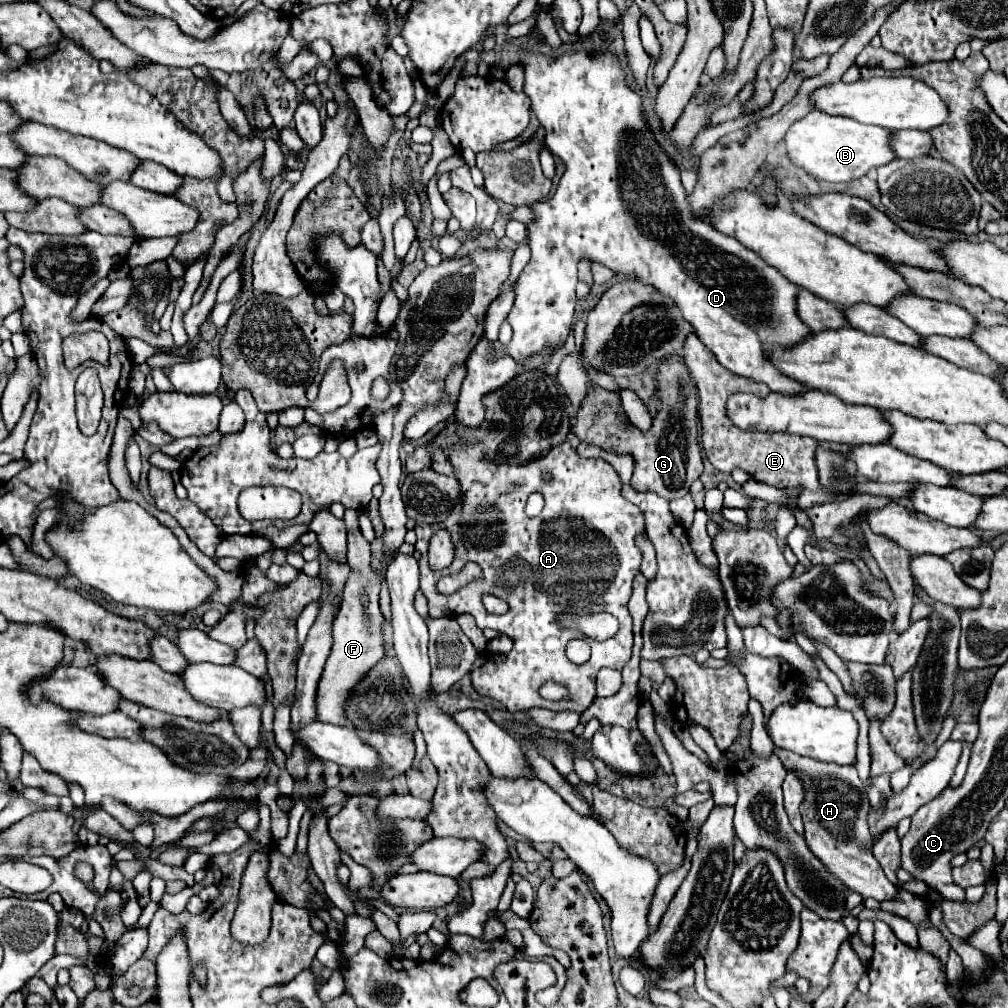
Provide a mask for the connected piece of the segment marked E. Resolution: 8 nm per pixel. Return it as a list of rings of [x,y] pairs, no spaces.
[[[691,333],[683,347],[681,347],[683,361],[699,389],[699,419],[701,419],[701,445],[705,451],[705,457],[711,461],[711,465],[717,471],[731,473],[733,469],[743,469],[751,473],[751,477],[759,483],[771,485],[775,489],[809,489],[817,491],[821,487],[819,473],[815,465],[815,449],[817,441],[811,437],[801,435],[789,435],[789,433],[775,433],[775,435],[763,435],[763,433],[749,433],[737,429],[727,413],[725,413],[725,401],[731,393],[749,391],[757,395],[769,393],[769,387],[765,383],[751,381],[741,375],[733,375],[729,369],[725,369],[715,355],[709,349],[703,349],[701,341]]]

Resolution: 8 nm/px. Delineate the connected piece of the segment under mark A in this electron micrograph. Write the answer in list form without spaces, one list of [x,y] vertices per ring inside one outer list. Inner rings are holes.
[[[565,441],[559,447],[551,449],[545,457],[539,457],[527,465],[493,465],[485,461],[481,445],[471,445],[467,449],[447,449],[445,455],[457,469],[457,479],[461,483],[461,503],[455,505],[451,511],[449,519],[439,523],[441,529],[449,529],[453,535],[453,543],[457,545],[455,549],[455,559],[451,567],[445,571],[429,571],[427,565],[427,545],[431,535],[437,531],[437,523],[427,525],[427,523],[417,523],[415,533],[417,533],[417,543],[415,549],[421,551],[419,559],[419,569],[421,569],[421,591],[429,601],[429,615],[431,617],[441,617],[441,615],[461,615],[461,613],[471,613],[477,621],[477,627],[485,629],[491,627],[503,635],[509,635],[513,639],[513,649],[507,655],[497,655],[497,653],[481,653],[471,669],[471,679],[473,687],[477,693],[487,695],[497,699],[509,713],[515,711],[529,711],[533,707],[545,707],[551,711],[563,711],[563,709],[573,709],[577,713],[583,713],[595,695],[595,675],[603,667],[611,669],[623,669],[623,665],[631,657],[631,647],[633,647],[633,633],[631,633],[631,617],[627,611],[627,601],[631,597],[631,583],[633,577],[639,571],[643,553],[637,545],[637,537],[643,535],[647,537],[645,531],[645,515],[641,513],[639,507],[629,503],[621,495],[621,479],[617,471],[603,459],[581,459],[575,449]],[[543,473],[549,473],[549,479],[543,479]],[[531,493],[541,493],[545,499],[545,507],[541,515],[537,517],[527,517],[525,515],[525,503]],[[481,513],[493,513],[493,521],[481,521]],[[467,561],[475,561],[481,565],[485,579],[475,581],[453,595],[443,595],[437,591],[437,581],[445,575],[457,573]],[[511,569],[527,569],[523,575],[523,581],[517,585],[505,585],[507,571]],[[483,595],[499,595],[509,603],[509,611],[505,615],[491,615],[483,607]],[[595,611],[607,611],[613,617],[619,619],[619,631],[611,641],[605,643],[589,643],[591,645],[591,659],[583,665],[575,665],[565,657],[565,645],[571,639],[585,639],[581,631],[571,631],[571,629],[561,629],[555,623],[557,613],[595,613]],[[545,681],[555,681],[563,685],[569,693],[567,699],[563,701],[547,701],[539,695],[539,689],[543,687]]]

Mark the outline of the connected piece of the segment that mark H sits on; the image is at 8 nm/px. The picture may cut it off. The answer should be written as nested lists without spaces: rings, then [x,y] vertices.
[[[775,747],[775,755],[781,759],[785,769],[797,769],[801,779],[805,779],[807,797],[801,805],[801,815],[805,823],[805,839],[813,853],[825,863],[825,867],[841,879],[851,891],[861,893],[865,899],[875,897],[877,901],[893,899],[897,895],[897,887],[889,883],[881,865],[877,863],[873,849],[869,849],[869,797],[865,783],[857,777],[855,765],[837,765],[813,761],[809,757],[801,757],[789,753],[785,749]]]

